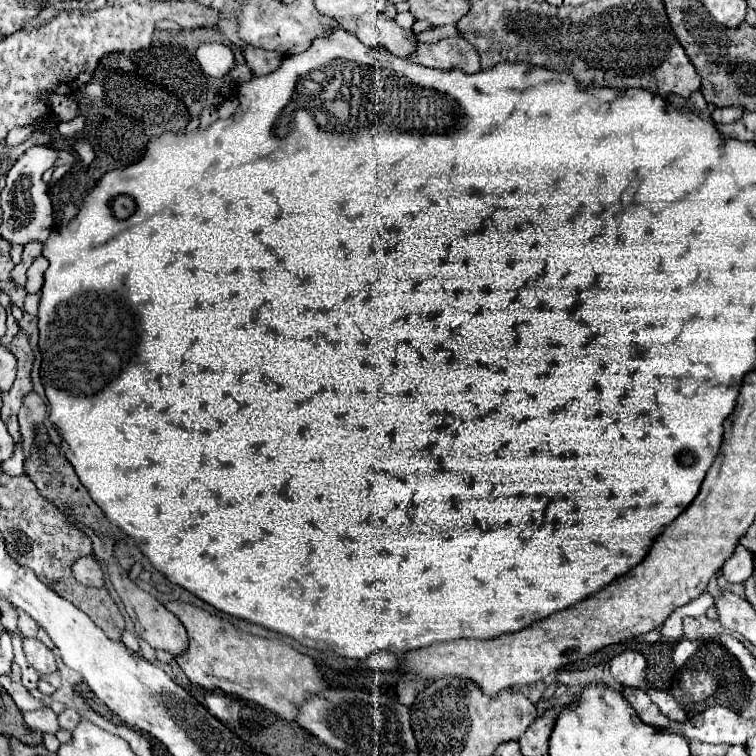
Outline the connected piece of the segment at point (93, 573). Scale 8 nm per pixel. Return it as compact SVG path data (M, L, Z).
M94 555L82 557L72 565L74 577L76 581L80 581L82 585L90 585L90 587L104 587L104 573L100 569L100 563L96 561Z

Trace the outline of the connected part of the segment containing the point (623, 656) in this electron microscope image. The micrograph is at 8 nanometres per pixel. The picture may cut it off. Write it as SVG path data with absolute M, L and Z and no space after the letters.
M622 651L610 661L610 673L622 685L640 687L642 691L652 691L646 681L646 659L638 651Z

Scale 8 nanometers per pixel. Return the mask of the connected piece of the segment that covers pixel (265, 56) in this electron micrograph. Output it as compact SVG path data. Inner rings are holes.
M246 45L246 51L244 51L244 59L246 59L246 65L250 67L252 75L258 77L258 75L268 75L270 71L278 69L278 65L282 63L282 55L280 53L274 53L274 51L260 51L260 49L252 49L252 45Z

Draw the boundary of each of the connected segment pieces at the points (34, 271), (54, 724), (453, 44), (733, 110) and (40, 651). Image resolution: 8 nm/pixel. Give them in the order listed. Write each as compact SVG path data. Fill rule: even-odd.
M36 257L34 263L28 269L28 281L26 285L32 285L32 293L40 293L42 285L44 285L44 271L48 269L48 261L44 257ZM36 289L36 291L34 291Z
M44 707L40 711L30 711L30 713L24 713L24 721L30 729L34 731L40 731L40 733L56 733L60 727L58 727L58 719L54 715L54 711L50 707Z
M458 35L436 43L420 43L410 61L434 69L462 69L466 73L480 71L478 51L474 51L474 47Z
M726 107L726 109L714 109L712 113L712 119L716 123L734 123L738 117L742 117L744 109L740 107Z
M24 639L24 653L28 663L40 673L40 675L50 675L56 673L56 659L54 653L40 643L38 639Z

